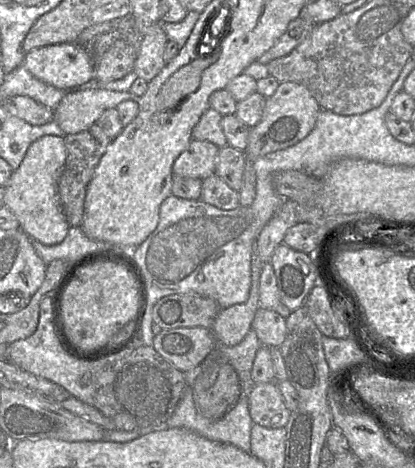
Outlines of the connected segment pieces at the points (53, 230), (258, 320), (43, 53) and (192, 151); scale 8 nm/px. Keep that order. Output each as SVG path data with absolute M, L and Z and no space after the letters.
M43 136L30 145L21 165L13 171L4 187L4 201L18 219L20 229L31 239L45 245L61 243L70 228L58 194L58 180L64 170L66 157L64 137Z
M259 307L251 323L262 345L280 347L286 336L286 319L273 309Z
M77 42L33 49L25 54L23 64L33 76L59 89L70 89L95 78L91 54Z
M192 139L188 148L175 160L172 172L176 176L205 179L216 171L219 147L209 141Z

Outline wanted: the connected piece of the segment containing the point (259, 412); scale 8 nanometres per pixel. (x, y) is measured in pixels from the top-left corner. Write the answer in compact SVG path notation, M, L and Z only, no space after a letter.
M276 381L254 384L248 403L253 423L267 428L286 426L291 411L283 401Z

